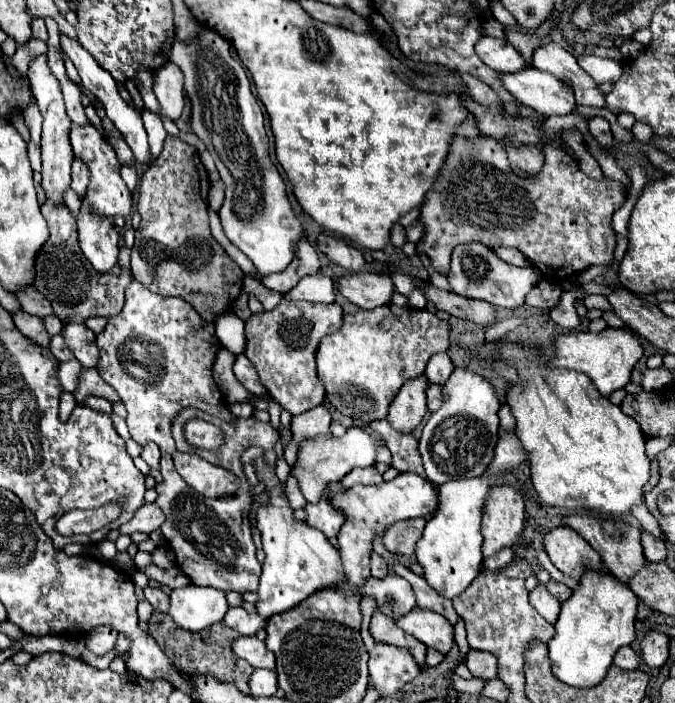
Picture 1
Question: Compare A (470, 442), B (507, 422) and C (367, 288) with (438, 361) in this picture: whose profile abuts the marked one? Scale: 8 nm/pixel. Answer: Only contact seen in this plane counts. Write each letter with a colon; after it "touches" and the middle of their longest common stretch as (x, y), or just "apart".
A: touches (449, 377)
B: apart
C: apart

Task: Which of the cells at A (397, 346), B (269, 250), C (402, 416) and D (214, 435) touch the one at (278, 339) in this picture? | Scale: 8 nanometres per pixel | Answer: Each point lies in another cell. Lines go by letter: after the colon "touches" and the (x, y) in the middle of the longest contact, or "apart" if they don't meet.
A: touches (316, 352)
B: apart
C: apart
D: apart

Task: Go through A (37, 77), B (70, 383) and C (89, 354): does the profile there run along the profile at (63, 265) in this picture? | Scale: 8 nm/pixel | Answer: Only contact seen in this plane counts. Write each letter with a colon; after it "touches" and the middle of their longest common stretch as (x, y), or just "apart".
A: touches (54, 201)
B: apart
C: touches (74, 322)

